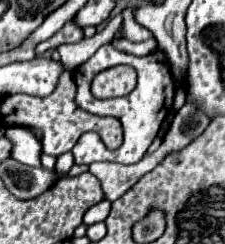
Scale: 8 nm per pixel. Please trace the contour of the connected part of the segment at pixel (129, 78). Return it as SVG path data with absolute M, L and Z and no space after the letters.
M118 65L100 72L92 82L92 94L96 98L126 96L136 86L136 70L128 65Z

